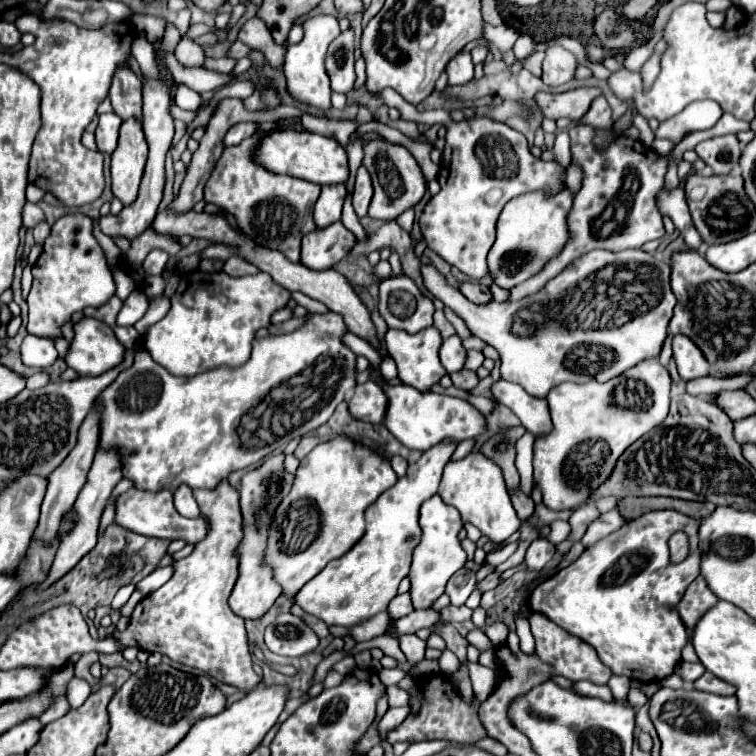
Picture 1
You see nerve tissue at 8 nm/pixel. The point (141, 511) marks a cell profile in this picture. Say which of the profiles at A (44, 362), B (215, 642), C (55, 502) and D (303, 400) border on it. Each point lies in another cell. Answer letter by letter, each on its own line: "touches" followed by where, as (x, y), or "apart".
A: apart
B: touches (202, 538)
C: apart
D: touches (153, 491)

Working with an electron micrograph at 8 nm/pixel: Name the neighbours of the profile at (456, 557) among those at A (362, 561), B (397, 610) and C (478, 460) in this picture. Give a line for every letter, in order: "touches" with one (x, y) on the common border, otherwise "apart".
A: touches (421, 531)
B: touches (411, 599)
C: touches (453, 506)

